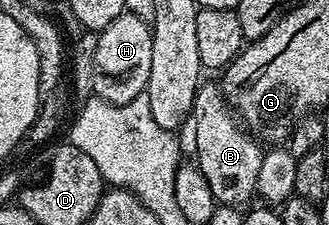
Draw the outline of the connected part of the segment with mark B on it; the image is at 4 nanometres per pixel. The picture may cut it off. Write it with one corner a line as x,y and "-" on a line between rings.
203,83
199,87
192,116
195,119
194,148
198,151
196,166
204,174
215,201
222,206
242,206
249,196
256,193
263,145
224,107
222,89
217,83

